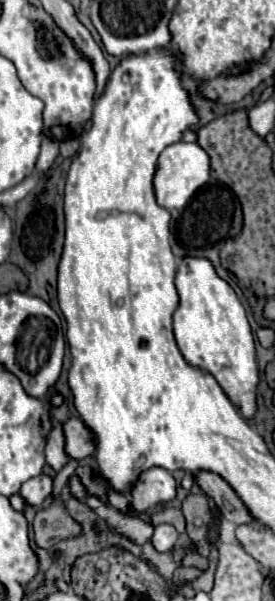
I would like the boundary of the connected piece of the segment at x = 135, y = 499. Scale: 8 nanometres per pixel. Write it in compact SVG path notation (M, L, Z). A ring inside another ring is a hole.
M151 467L147 471L143 471L137 479L137 483L131 487L129 495L129 511L135 513L145 513L151 507L159 505L159 503L167 503L175 499L175 489L177 483L171 477L169 471L159 469L159 467Z

